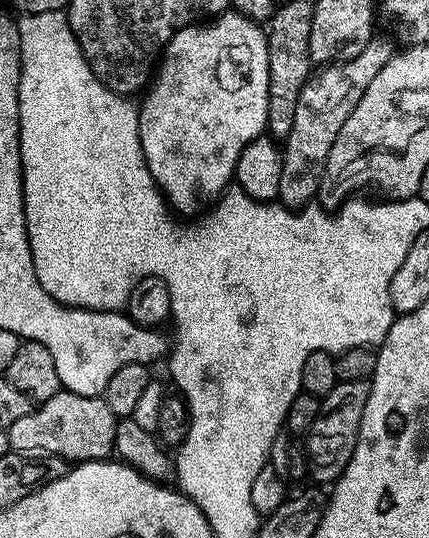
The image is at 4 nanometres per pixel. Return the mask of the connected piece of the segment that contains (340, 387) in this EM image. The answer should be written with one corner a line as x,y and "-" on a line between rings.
361,380
360,382
340,382
327,396
321,397
318,416
314,420
314,425
310,427
310,431
304,436
306,440
304,451
309,464
309,475
313,479
318,479
319,485
333,485
348,466
352,458
352,450
356,450
360,422
364,418
364,406
368,406
369,393
369,383

